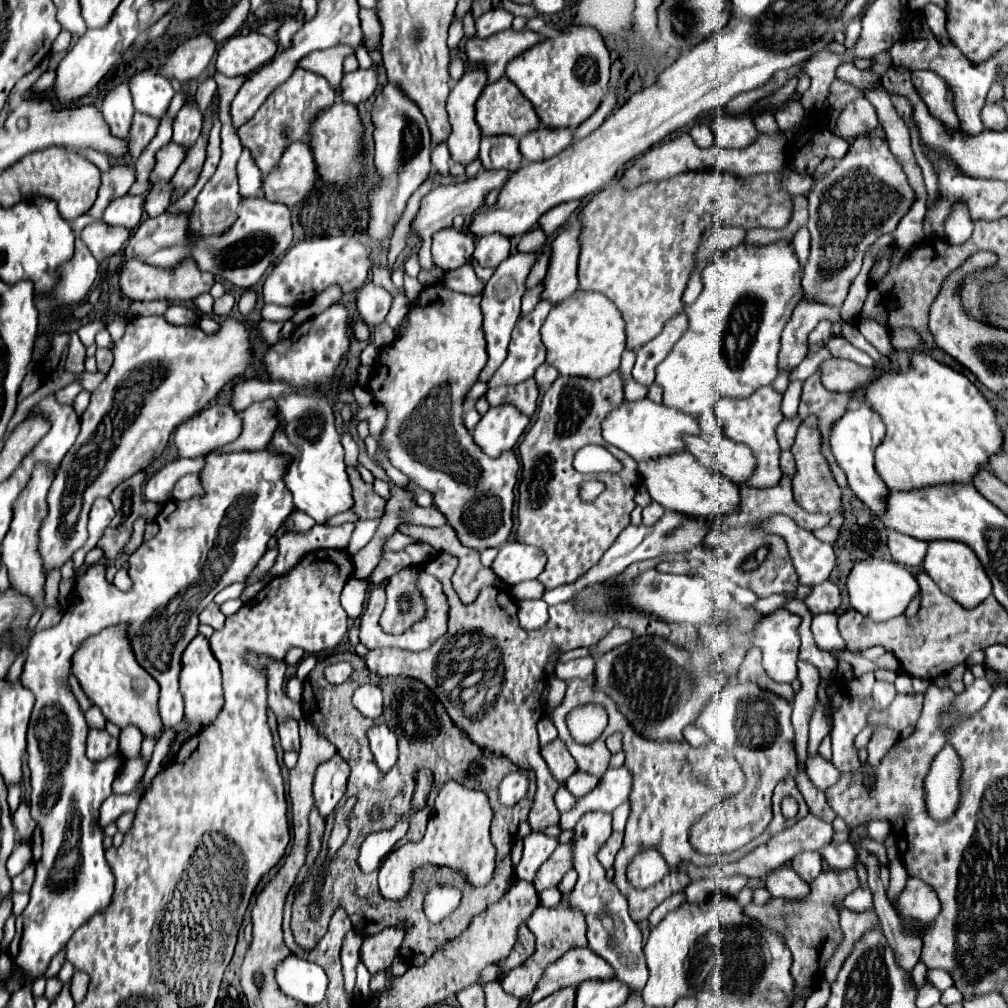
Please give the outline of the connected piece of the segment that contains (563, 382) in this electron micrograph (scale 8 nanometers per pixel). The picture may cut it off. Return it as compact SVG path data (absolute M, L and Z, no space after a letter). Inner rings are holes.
M619 370L599 380L559 376L543 394L537 422L519 444L523 482L519 486L517 540L545 552L547 566L537 579L546 590L567 584L569 580L581 576L581 572L587 572L593 564L597 564L597 560L601 560L603 552L629 524L629 514L635 508L633 496L641 484L637 462L619 448L607 444L601 436L603 420L623 402L623 378ZM585 444L605 446L617 460L621 460L623 470L619 474L577 472L573 468L573 456ZM585 480L599 480L605 484L605 490L591 502L585 502L579 496L581 482Z

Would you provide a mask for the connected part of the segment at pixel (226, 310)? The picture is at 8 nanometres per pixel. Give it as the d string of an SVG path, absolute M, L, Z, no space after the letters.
M227 292L221 298L214 301L213 313L219 316L228 316L234 304L234 296L230 292Z

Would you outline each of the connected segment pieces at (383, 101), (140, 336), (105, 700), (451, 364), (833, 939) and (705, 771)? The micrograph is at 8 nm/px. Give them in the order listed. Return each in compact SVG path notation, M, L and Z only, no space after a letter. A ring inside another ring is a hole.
M389 82L375 98L373 110L375 126L375 172L379 174L379 184L369 192L371 202L371 226L369 240L375 246L387 248L391 230L399 220L409 196L425 182L431 172L431 138L425 116L417 104L399 88L399 84Z
M137 316L127 322L127 330L113 348L115 362L107 378L93 392L91 404L81 416L81 432L65 454L57 476L47 494L47 516L39 528L39 554L43 558L43 572L61 568L87 540L87 514L97 498L109 498L113 488L133 474L145 470L157 458L171 432L189 416L201 412L231 378L243 376L251 364L249 330L245 322L225 318L221 334L205 334L197 326L175 326L163 316Z
M113 626L97 636L91 636L91 640L79 648L77 656L73 656L73 674L81 682L83 692L95 706L101 708L109 722L119 728L133 724L141 728L143 736L161 736L163 722L157 710L159 688L157 682L137 664L127 640L125 626Z
M445 284L425 288L409 308L409 324L405 334L397 336L387 348L379 352L375 376L369 382L375 402L385 404L389 412L387 426L379 436L389 452L391 464L411 480L417 480L421 490L433 494L481 494L481 550L501 546L509 540L513 528L513 502L519 460L513 452L499 458L487 456L463 426L465 392L477 382L477 376L487 360L485 338L481 332L481 296L469 296L449 290Z
M849 868L849 870L825 870L809 886L811 886L811 894L803 902L789 904L785 900L771 898L771 902L765 906L757 906L753 902L745 906L749 916L753 916L755 920L761 920L767 928L773 928L775 932L781 932L785 936L785 942L787 942L789 950L793 952L791 972L793 972L793 978L797 982L795 984L795 996L797 998L811 994L811 990L807 992L805 988L813 986L815 970L817 970L817 976L823 974L827 958L835 952L837 944L843 940L837 904L841 904L845 900L845 896L851 894L853 890L857 890L861 884L859 884L855 868ZM785 922L789 922L789 924L785 924ZM815 952L817 952L817 962L815 962Z
M589 674L587 678L571 678L567 682L567 692L563 698L563 704L559 704L549 718L553 720L555 728L559 730L559 738L567 742L569 752L573 752L573 758L579 764L581 772L593 774L593 776L603 776L603 772L609 766L611 760L611 752L605 746L607 736L611 736L613 732L623 732L623 750L625 750L625 766L633 772L633 792L631 792L631 814L627 820L627 828L625 828L625 840L623 840L623 848L617 852L615 858L615 884L621 890L621 894L629 900L629 914L633 916L635 922L639 920L647 920L647 916L651 914L651 910L655 906L659 906L665 898L669 898L675 892L683 892L689 884L689 876L687 874L669 874L663 878L663 884L655 884L643 890L633 888L627 880L625 880L625 870L629 866L629 862L633 860L633 856L649 846L657 848L663 856L663 860L669 866L677 866L683 860L691 860L695 866L717 866L717 864L725 864L725 862L735 862L739 858L743 858L745 854L749 854L745 848L735 852L735 854L727 854L727 856L711 856L711 854L699 854L691 842L689 842L689 830L691 826L709 810L713 810L715 806L719 806L727 796L731 796L731 792L739 792L745 786L745 774L741 770L741 766L735 766L735 758L721 754L721 766L713 766L713 760L705 760L703 754L699 754L699 748L693 748L687 740L681 742L671 742L671 740L651 740L651 738L643 738L639 732L635 732L635 728L629 724L629 720L619 712L617 704L613 698L609 698L605 692L601 692L597 688L595 676ZM587 702L597 702L603 704L609 712L609 724L605 728L605 732L591 744L577 744L571 738L571 732L565 724L565 716L579 704L587 704Z

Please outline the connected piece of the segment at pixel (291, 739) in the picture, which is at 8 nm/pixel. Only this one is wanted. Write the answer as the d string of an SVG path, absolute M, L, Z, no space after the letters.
M289 720L285 724L279 724L279 736L281 736L283 750L299 752L299 728L297 728L297 722L295 720Z

